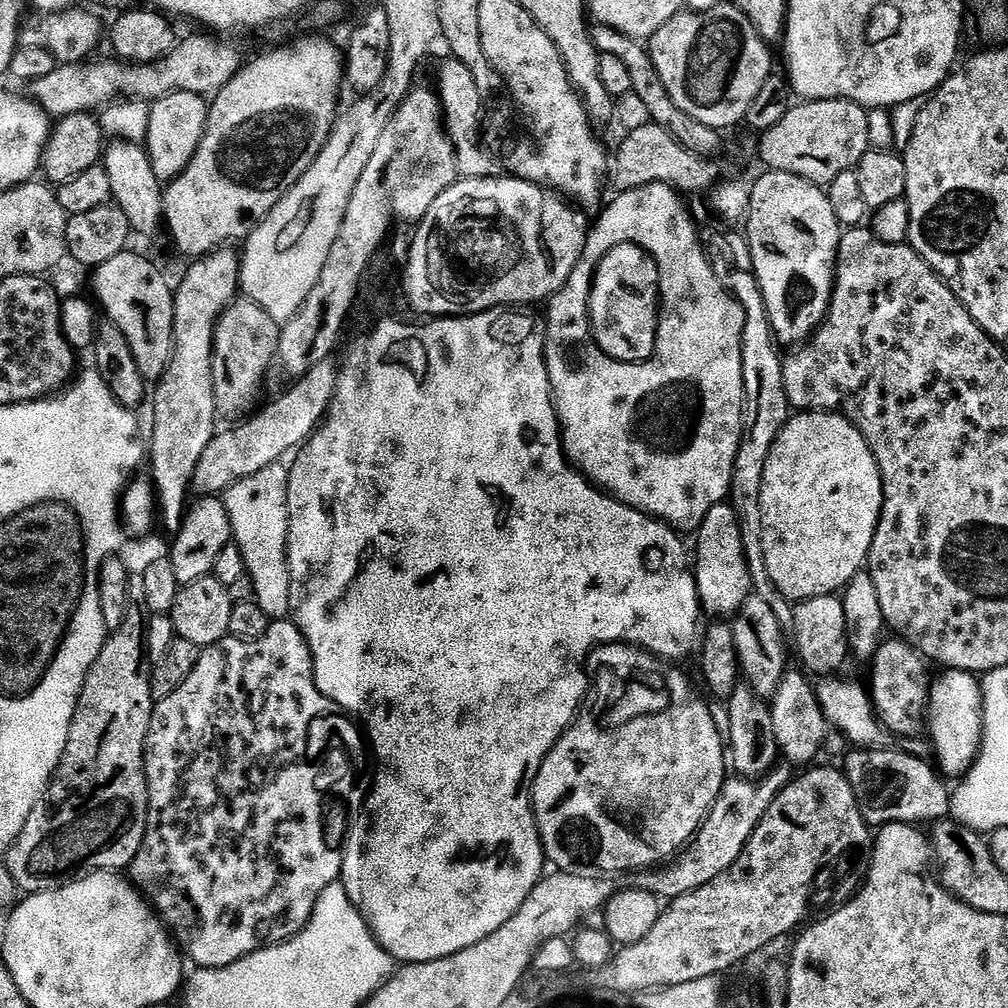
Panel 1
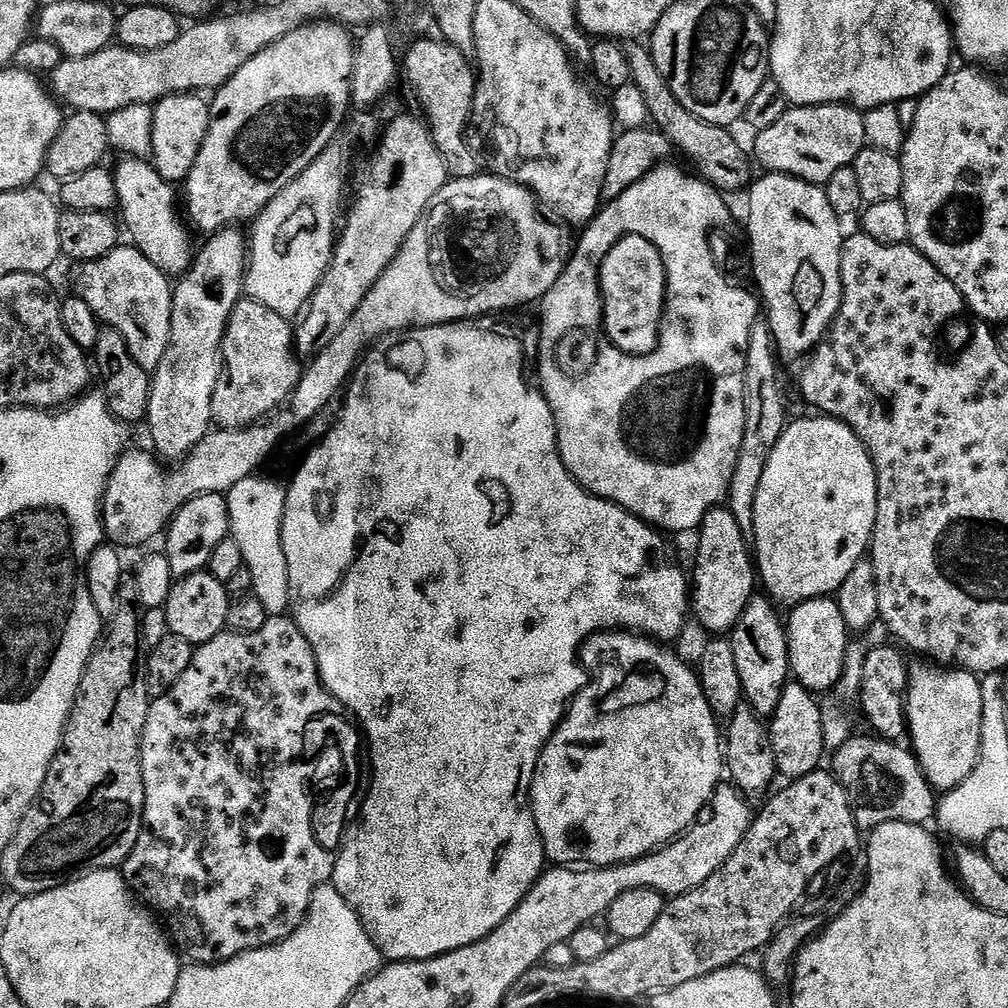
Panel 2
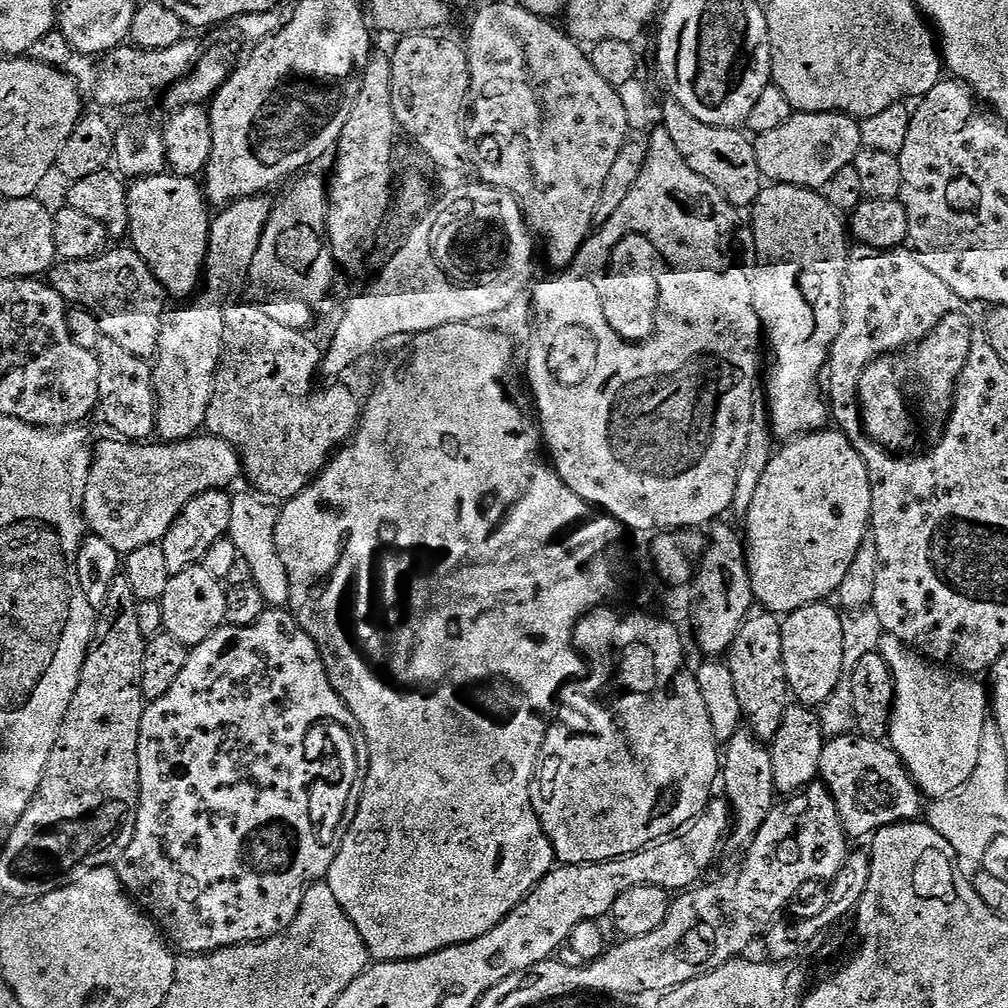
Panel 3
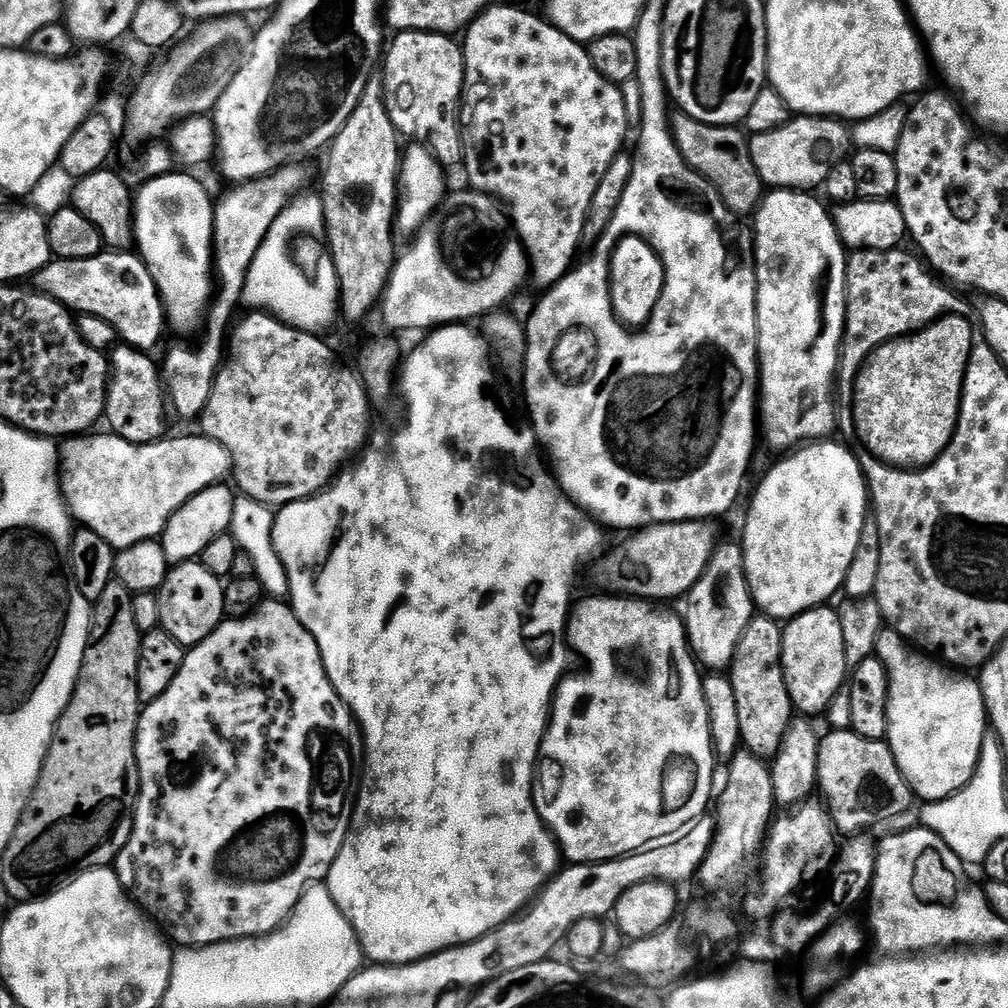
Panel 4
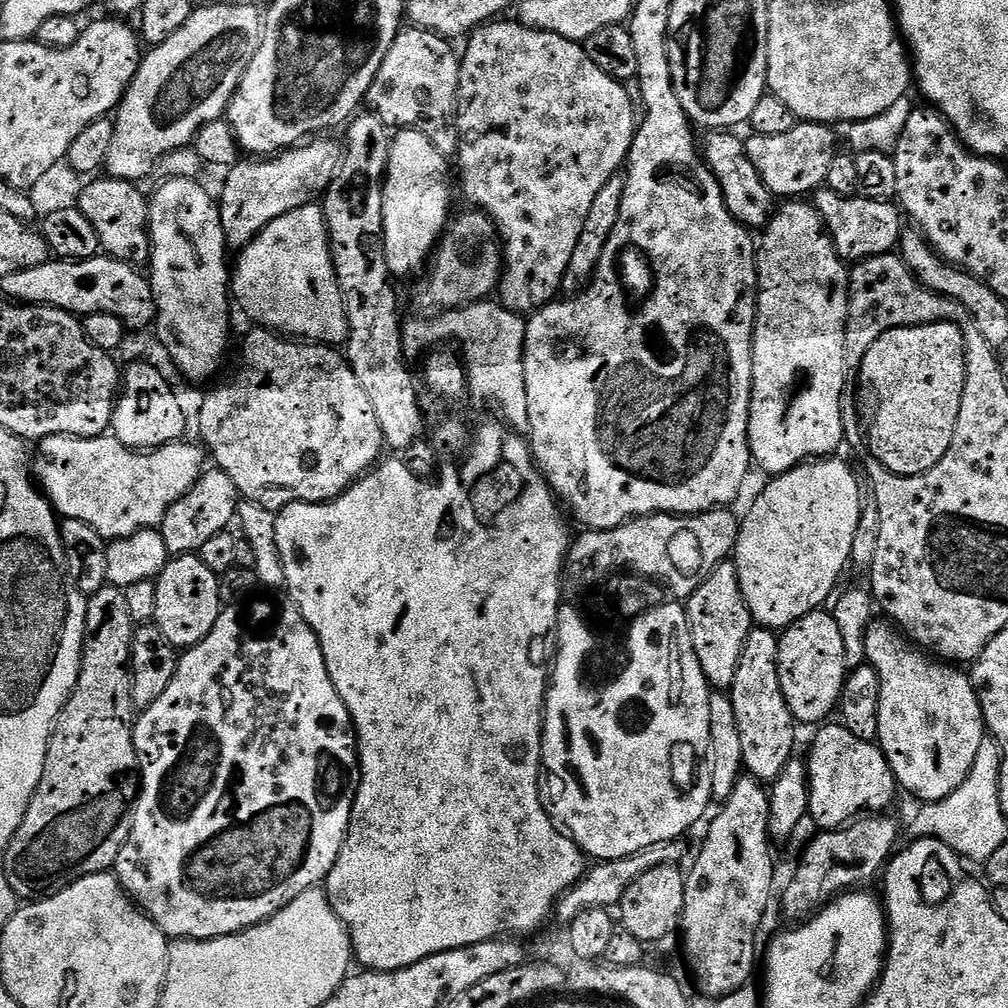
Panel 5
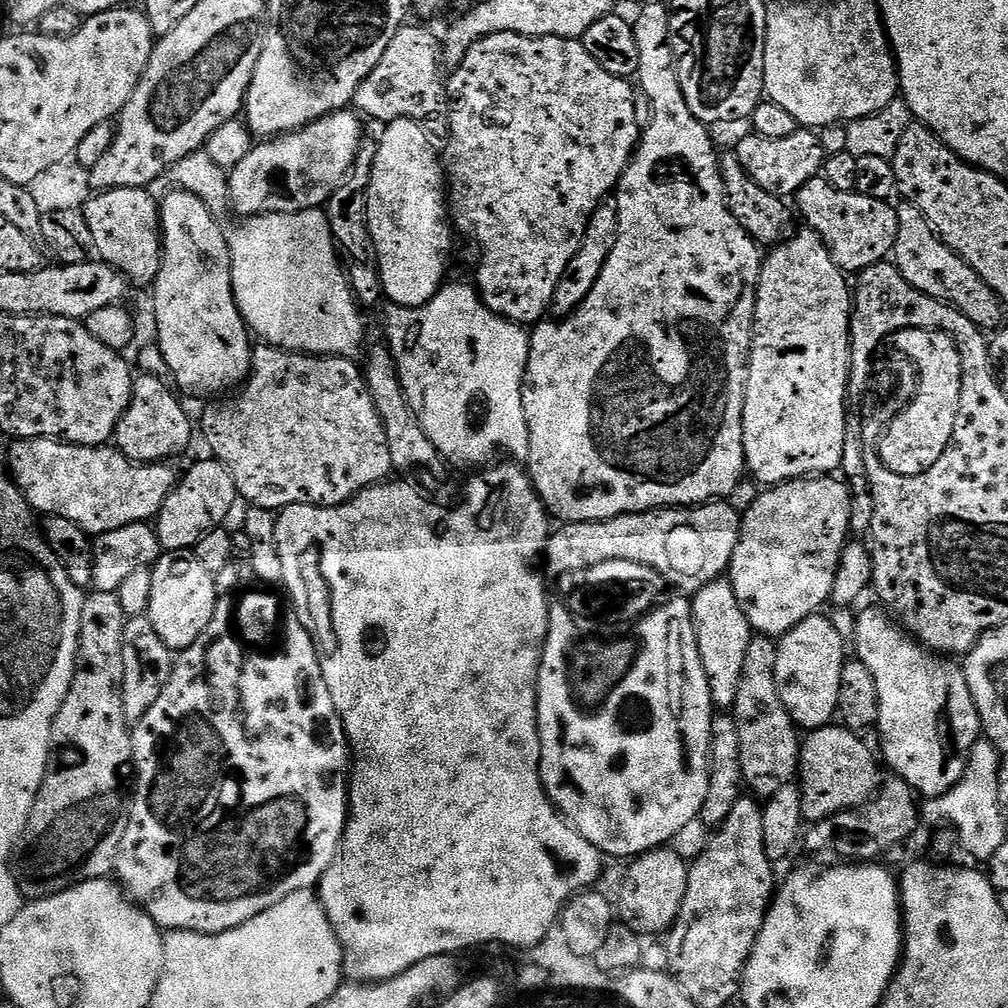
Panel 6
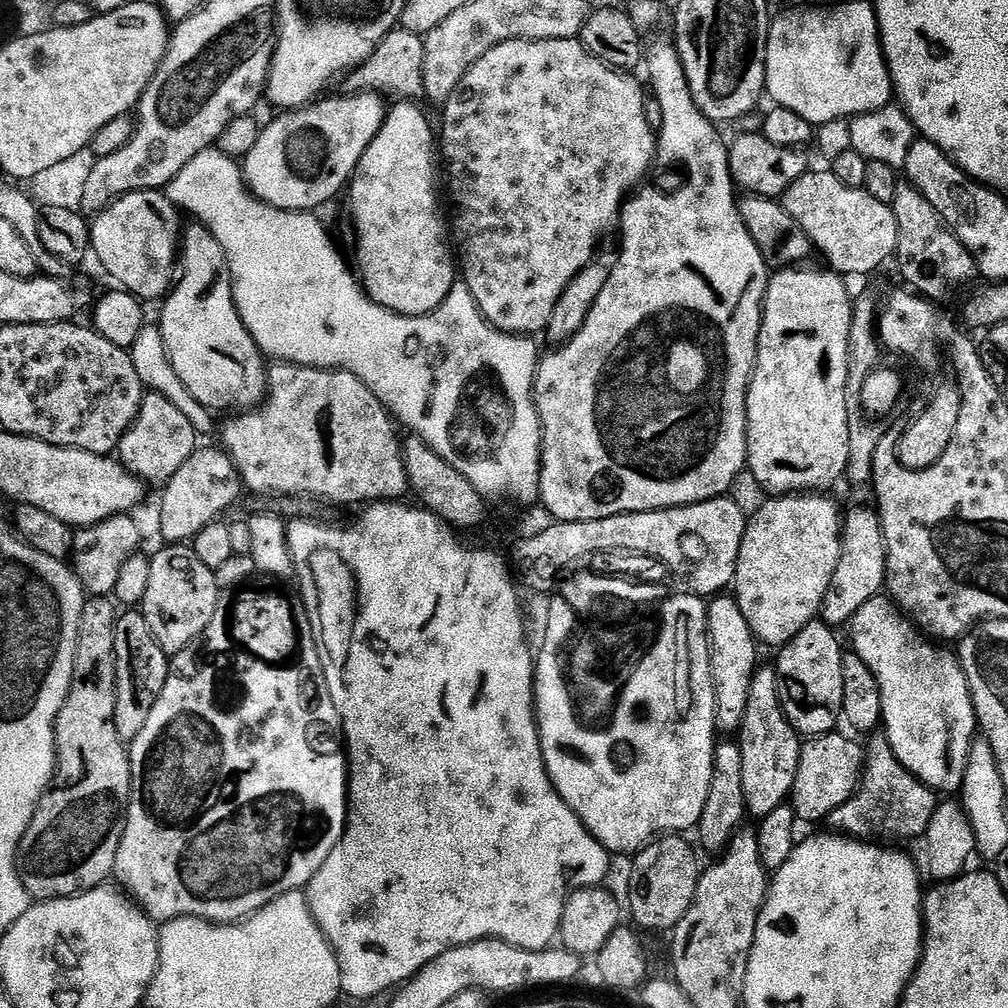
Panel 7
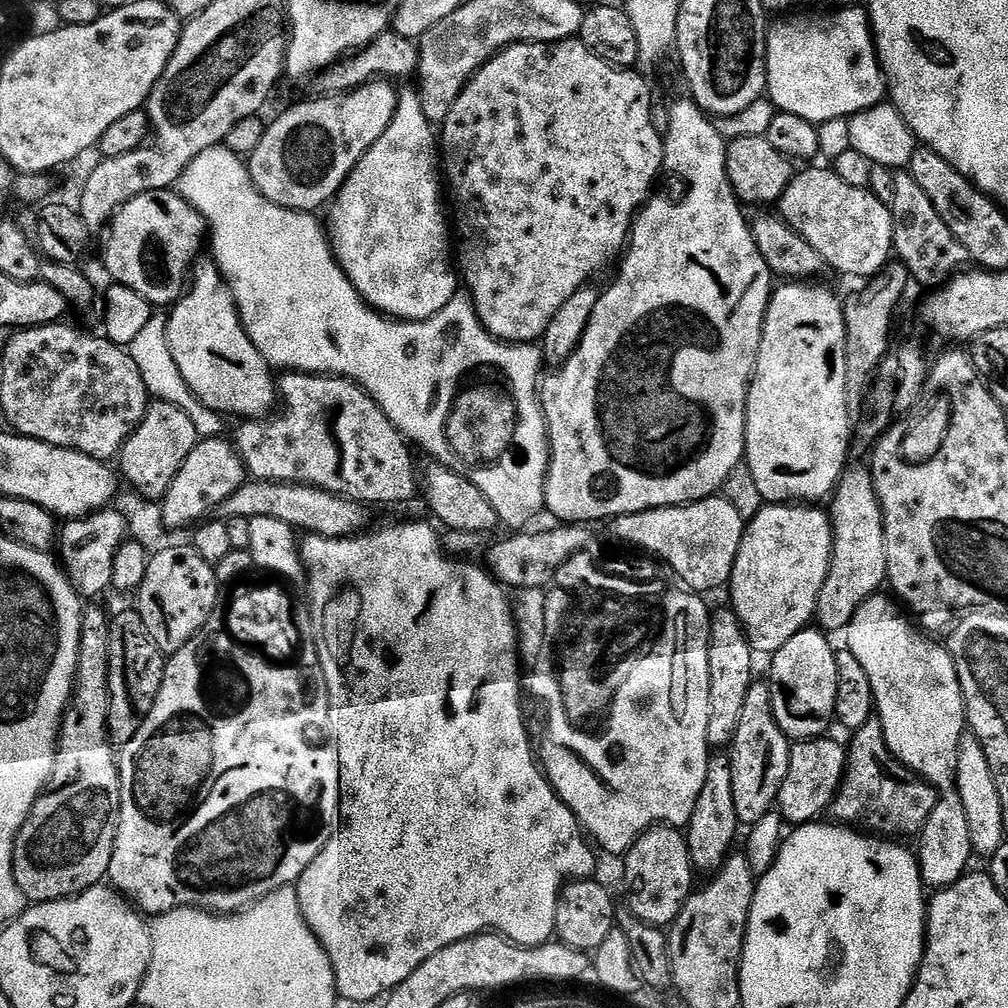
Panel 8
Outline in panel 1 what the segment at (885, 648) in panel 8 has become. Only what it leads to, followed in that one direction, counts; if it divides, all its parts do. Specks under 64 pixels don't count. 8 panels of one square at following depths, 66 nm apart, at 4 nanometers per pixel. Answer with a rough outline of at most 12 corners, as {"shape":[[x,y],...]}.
{"shape":[[970,672],[929,685],[926,730],[945,776],[980,751],[982,696]]}

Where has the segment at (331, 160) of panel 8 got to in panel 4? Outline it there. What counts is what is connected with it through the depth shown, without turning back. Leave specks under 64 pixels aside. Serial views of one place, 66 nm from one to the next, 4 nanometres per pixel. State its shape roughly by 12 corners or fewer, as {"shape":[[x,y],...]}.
{"shape":[[300,164],[237,183],[215,205],[210,308],[229,327],[270,226],[305,191]]}

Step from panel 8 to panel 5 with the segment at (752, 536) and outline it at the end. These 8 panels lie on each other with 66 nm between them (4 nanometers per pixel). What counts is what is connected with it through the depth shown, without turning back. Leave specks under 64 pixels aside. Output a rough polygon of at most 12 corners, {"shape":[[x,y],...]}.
{"shape":[[851,466],[769,479],[734,563],[759,627],[823,609],[858,534]]}

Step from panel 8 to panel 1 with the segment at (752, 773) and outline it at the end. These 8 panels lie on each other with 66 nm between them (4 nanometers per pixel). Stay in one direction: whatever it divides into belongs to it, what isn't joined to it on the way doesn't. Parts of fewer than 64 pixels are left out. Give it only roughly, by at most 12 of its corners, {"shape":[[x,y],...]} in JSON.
{"shape":[[755,594],[731,626],[747,687],[771,701],[789,671],[785,629]]}

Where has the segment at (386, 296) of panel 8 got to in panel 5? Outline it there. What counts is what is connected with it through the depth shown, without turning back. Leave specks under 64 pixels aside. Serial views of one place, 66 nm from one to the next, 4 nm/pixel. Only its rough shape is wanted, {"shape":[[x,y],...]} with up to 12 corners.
{"shape":[[429,133],[392,136],[384,257],[423,273],[450,223],[448,164]]}

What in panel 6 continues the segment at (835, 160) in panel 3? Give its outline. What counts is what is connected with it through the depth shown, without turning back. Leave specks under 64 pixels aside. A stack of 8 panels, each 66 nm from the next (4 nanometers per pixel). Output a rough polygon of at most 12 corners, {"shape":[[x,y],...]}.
{"shape":[[815,131],[790,138],[747,134],[734,155],[742,170],[781,198],[821,175]]}

